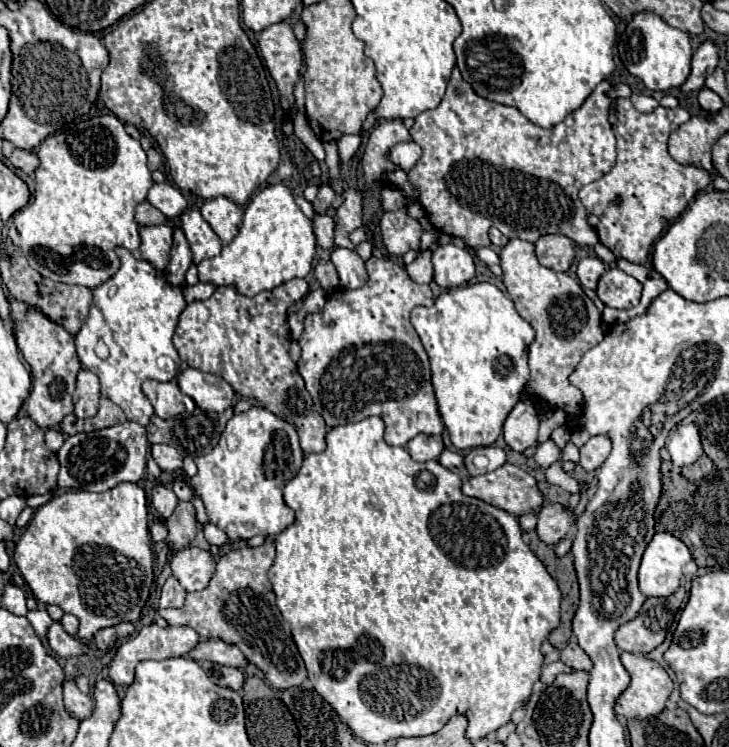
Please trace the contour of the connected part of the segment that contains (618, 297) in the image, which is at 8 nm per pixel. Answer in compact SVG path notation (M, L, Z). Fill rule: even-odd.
M616 267L616 269L608 269L600 277L596 293L598 293L600 301L608 307L630 309L640 303L642 283Z

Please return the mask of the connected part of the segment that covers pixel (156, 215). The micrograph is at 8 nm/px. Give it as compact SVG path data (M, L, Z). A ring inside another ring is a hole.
M144 201L136 207L136 223L138 225L164 225L166 217L154 205Z

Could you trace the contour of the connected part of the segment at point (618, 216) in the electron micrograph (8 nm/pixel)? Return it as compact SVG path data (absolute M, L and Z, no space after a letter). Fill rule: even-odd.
M618 99L616 115L616 165L602 179L582 187L580 201L588 213L602 213L596 233L604 247L618 259L646 263L650 249L664 227L682 215L682 211L696 199L696 193L708 187L710 173L696 165L680 165L668 153L670 135L690 119L686 109L656 107L652 113L644 115L634 109L630 99ZM616 197L620 197L618 203Z

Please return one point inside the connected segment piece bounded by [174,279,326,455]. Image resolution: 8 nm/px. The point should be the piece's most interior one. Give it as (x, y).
(245, 340)

